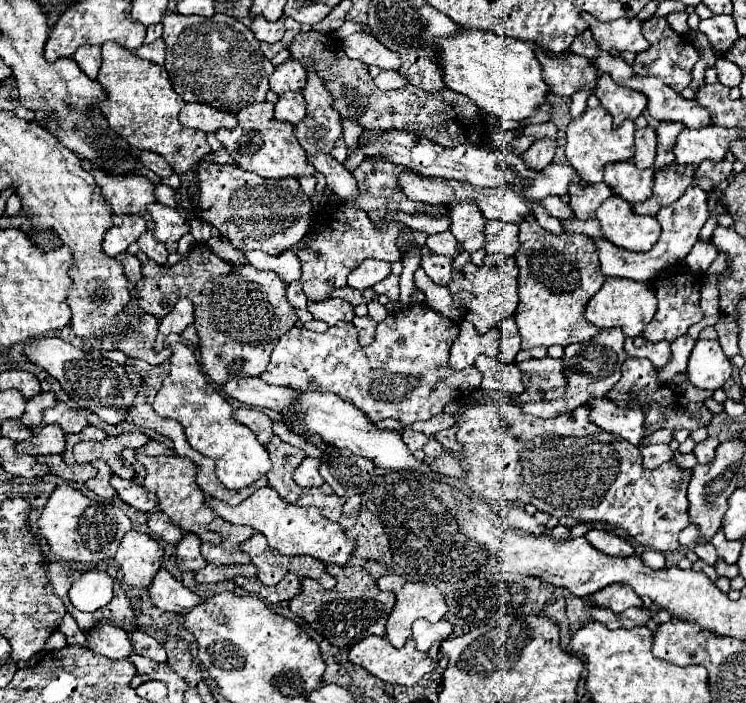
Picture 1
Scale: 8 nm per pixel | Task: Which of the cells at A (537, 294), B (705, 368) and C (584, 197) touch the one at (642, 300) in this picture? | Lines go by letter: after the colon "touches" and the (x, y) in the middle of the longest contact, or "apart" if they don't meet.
A: touches (587, 303)
B: apart
C: apart

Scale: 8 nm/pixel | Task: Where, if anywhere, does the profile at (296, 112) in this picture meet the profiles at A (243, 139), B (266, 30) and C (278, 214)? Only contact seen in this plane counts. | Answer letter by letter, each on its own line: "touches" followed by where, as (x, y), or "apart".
A: touches (278, 119)
B: apart
C: apart

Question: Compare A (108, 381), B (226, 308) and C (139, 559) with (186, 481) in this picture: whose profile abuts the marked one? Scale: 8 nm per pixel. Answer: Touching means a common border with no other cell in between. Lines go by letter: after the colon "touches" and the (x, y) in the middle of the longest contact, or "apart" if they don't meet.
A: apart
B: apart
C: apart

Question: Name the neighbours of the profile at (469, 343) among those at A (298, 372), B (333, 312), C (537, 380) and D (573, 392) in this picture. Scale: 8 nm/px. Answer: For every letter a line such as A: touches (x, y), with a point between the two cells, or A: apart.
A: touches (450, 349)
B: apart
C: apart
D: apart

